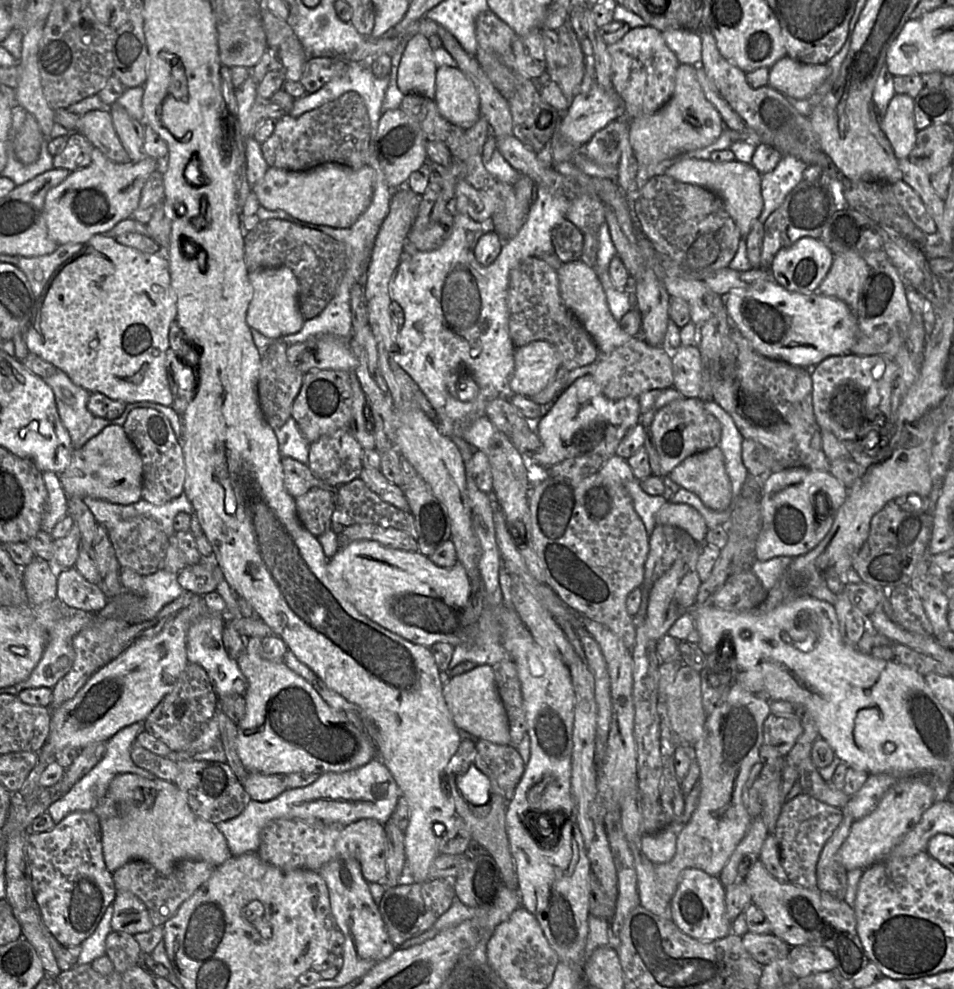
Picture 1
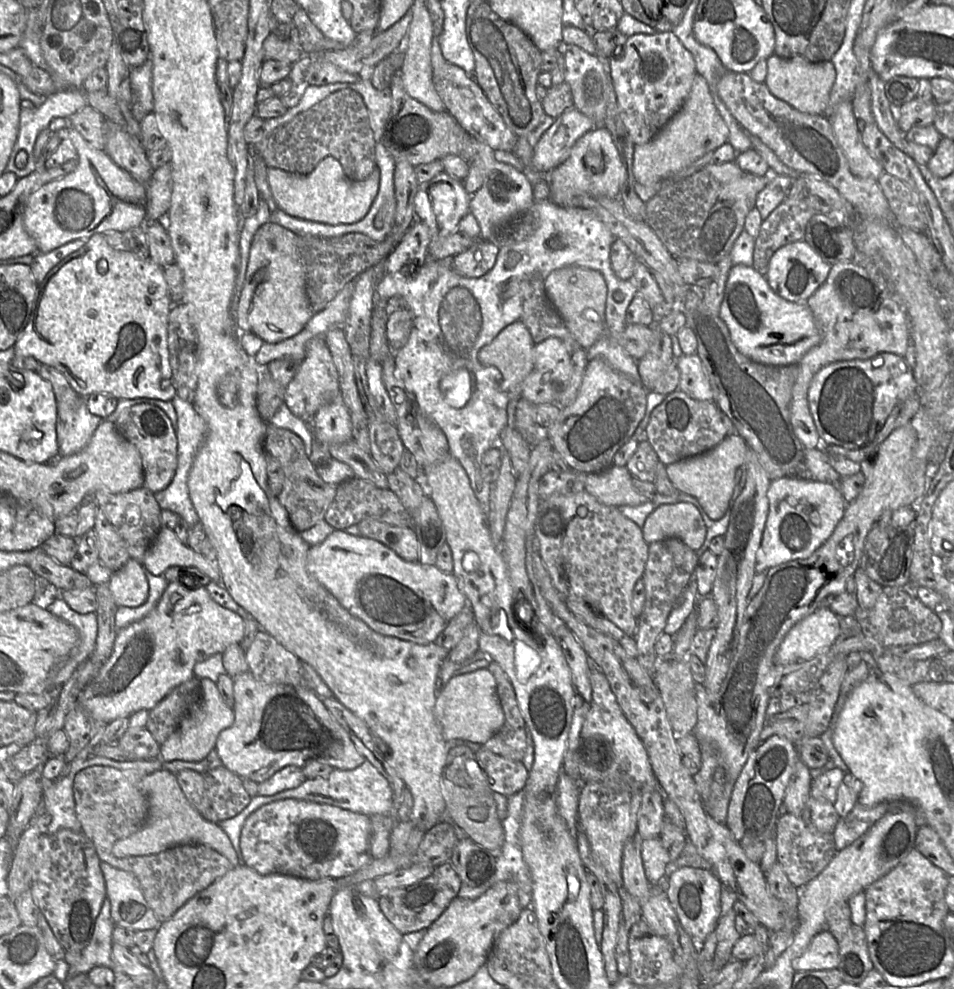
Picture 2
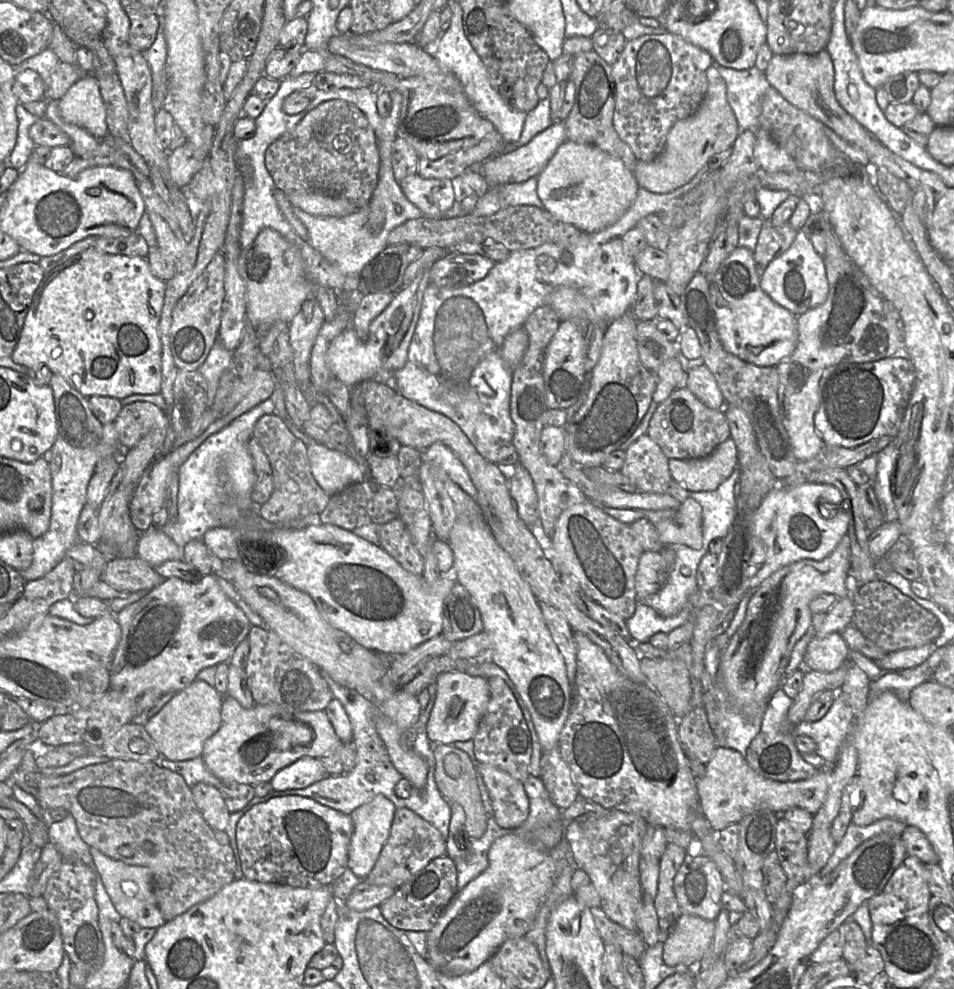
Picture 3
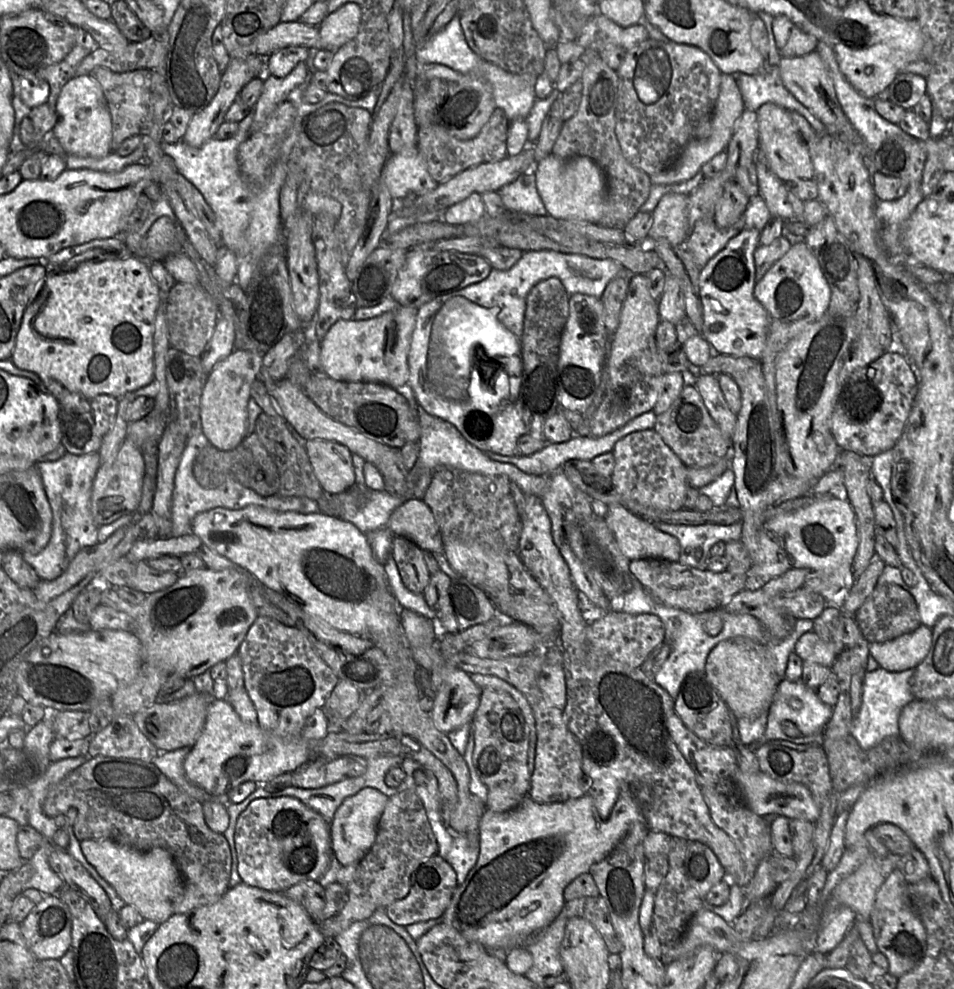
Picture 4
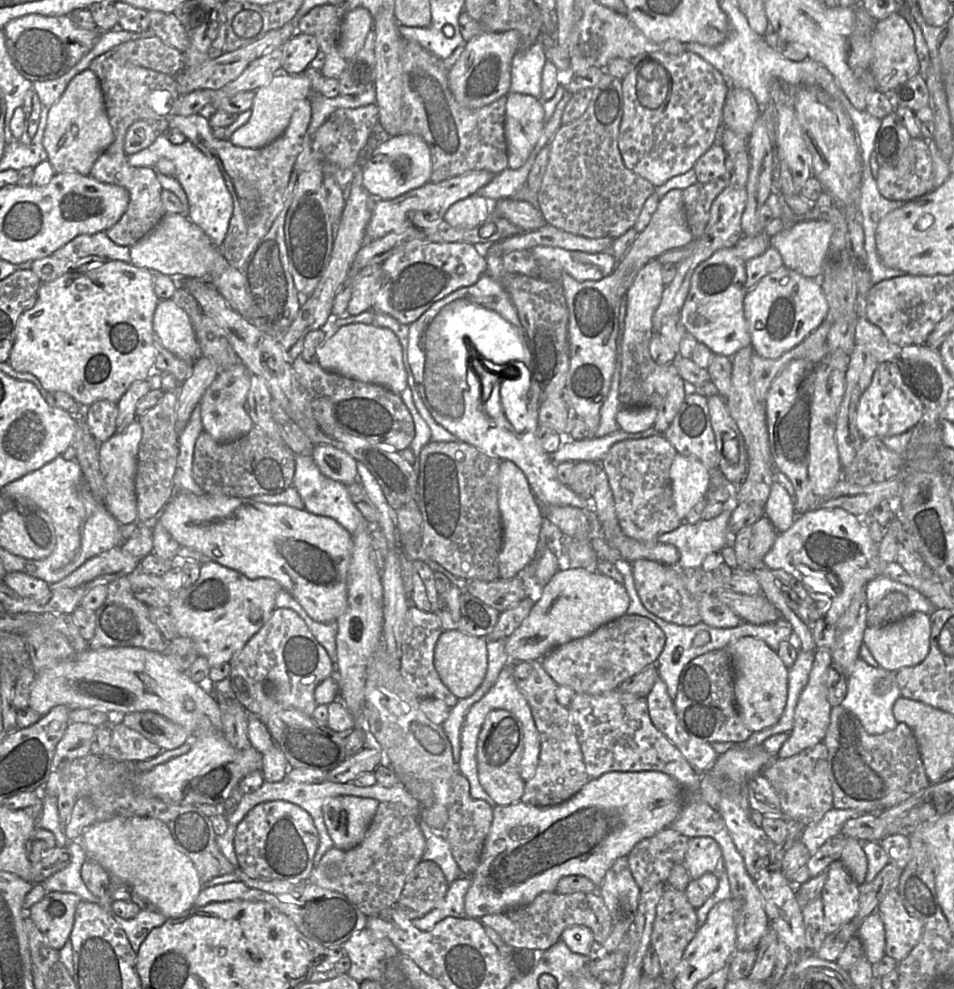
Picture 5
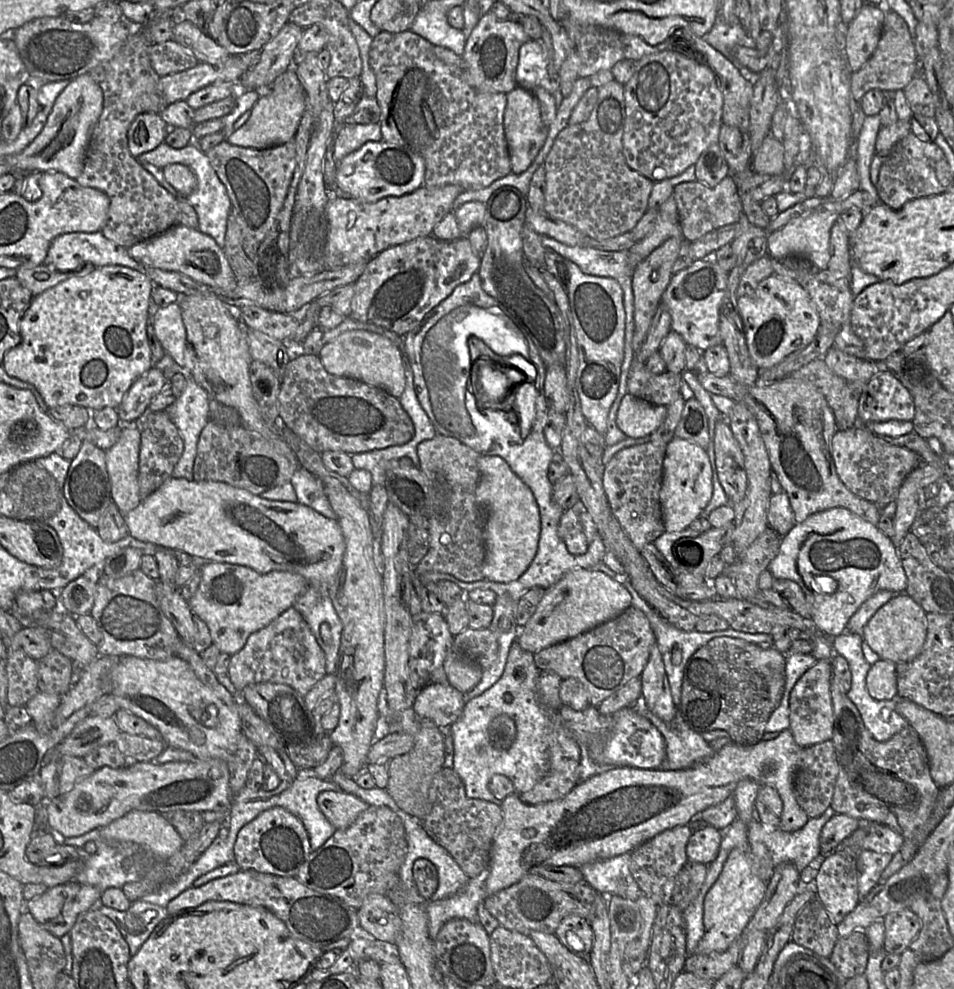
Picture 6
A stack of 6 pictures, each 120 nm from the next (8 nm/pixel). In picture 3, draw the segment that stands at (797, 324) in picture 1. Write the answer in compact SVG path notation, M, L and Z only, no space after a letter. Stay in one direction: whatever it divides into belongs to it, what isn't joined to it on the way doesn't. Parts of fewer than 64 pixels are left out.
M737 246L723 261L709 282L709 292L724 349L757 366L777 366L797 344L797 316L776 303L760 286L754 253Z

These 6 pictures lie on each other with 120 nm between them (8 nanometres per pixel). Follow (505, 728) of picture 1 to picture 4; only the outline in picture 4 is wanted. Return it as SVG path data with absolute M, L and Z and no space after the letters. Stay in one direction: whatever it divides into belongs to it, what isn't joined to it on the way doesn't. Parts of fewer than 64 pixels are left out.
M446 666L442 670L442 682L433 698L430 712L435 727L448 734L471 723L482 692L468 673Z

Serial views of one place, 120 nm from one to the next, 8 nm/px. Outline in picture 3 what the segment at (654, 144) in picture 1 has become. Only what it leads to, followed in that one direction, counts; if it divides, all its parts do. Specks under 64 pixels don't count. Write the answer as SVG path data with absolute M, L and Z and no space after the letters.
M714 65L708 68L707 79L708 88L698 110L673 125L663 152L652 161L637 161L634 176L640 188L658 194L672 192L689 183L713 155L734 144L739 126L727 99L726 83Z

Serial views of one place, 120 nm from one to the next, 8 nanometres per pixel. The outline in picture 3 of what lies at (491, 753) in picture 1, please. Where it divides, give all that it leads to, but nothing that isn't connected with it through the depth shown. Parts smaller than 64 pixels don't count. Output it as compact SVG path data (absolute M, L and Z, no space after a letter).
M479 763L478 772L488 789L496 823L505 829L520 827L529 814L524 783L506 771L483 763Z

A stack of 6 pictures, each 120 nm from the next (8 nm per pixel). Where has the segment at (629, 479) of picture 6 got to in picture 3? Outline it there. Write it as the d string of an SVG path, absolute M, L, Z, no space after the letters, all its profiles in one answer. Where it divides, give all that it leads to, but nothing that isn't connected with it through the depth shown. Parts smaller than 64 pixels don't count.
M646 433L627 448L620 473L636 485L638 492L666 494L672 481L668 461Z

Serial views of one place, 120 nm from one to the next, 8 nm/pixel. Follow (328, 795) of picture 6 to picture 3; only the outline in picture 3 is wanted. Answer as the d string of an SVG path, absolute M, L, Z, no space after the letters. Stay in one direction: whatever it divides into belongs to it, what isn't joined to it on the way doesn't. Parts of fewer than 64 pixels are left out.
M379 794L350 814L354 830L348 848L348 868L362 880L374 867L389 837L395 810L394 804Z

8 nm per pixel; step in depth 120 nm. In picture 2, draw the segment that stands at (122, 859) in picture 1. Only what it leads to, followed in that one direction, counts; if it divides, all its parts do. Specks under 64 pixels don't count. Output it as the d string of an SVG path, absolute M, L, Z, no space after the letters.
M161 769L145 775L141 779L140 788L148 801L147 820L137 832L114 844L112 853L115 857L159 854L175 845L203 844L225 856L233 867L237 866L238 856L228 835L218 823L204 819L189 803L173 773Z

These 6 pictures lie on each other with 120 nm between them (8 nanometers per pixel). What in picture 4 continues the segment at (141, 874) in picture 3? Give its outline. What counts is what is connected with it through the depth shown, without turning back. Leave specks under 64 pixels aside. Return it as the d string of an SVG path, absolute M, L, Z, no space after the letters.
M86 839L81 849L98 873L115 889L127 905L134 906L144 919L158 925L173 915L173 903L183 893L183 878L172 855L155 847L141 852L110 839Z

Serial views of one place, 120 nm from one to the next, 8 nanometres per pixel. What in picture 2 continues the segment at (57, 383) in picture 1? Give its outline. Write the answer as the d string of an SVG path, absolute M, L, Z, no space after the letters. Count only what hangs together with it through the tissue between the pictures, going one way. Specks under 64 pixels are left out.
M83 397L73 409L57 405L56 434L59 457L81 451L101 421L101 417L90 413Z

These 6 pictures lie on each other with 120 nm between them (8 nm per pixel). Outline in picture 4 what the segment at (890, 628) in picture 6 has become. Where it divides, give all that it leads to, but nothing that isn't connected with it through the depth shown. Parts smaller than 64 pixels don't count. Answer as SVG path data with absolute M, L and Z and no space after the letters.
M921 624L911 633L882 643L870 643L871 655L880 668L889 672L902 672L916 668L927 656L931 643L932 628Z

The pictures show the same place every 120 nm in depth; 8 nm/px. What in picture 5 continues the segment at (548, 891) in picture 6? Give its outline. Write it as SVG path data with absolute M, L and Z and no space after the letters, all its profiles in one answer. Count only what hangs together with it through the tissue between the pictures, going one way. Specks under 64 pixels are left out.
M543 892L527 905L488 914L480 920L484 926L494 929L505 944L516 949L535 951L547 950L560 939L566 928L574 925L588 927L593 932L596 942L602 947L613 928L610 912L598 892Z

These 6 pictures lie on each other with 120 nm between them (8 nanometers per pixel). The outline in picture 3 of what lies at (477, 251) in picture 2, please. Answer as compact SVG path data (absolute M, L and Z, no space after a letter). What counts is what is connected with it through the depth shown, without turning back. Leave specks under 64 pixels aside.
M450 252L430 268L430 285L450 289L469 286L484 279L496 262L479 254Z

